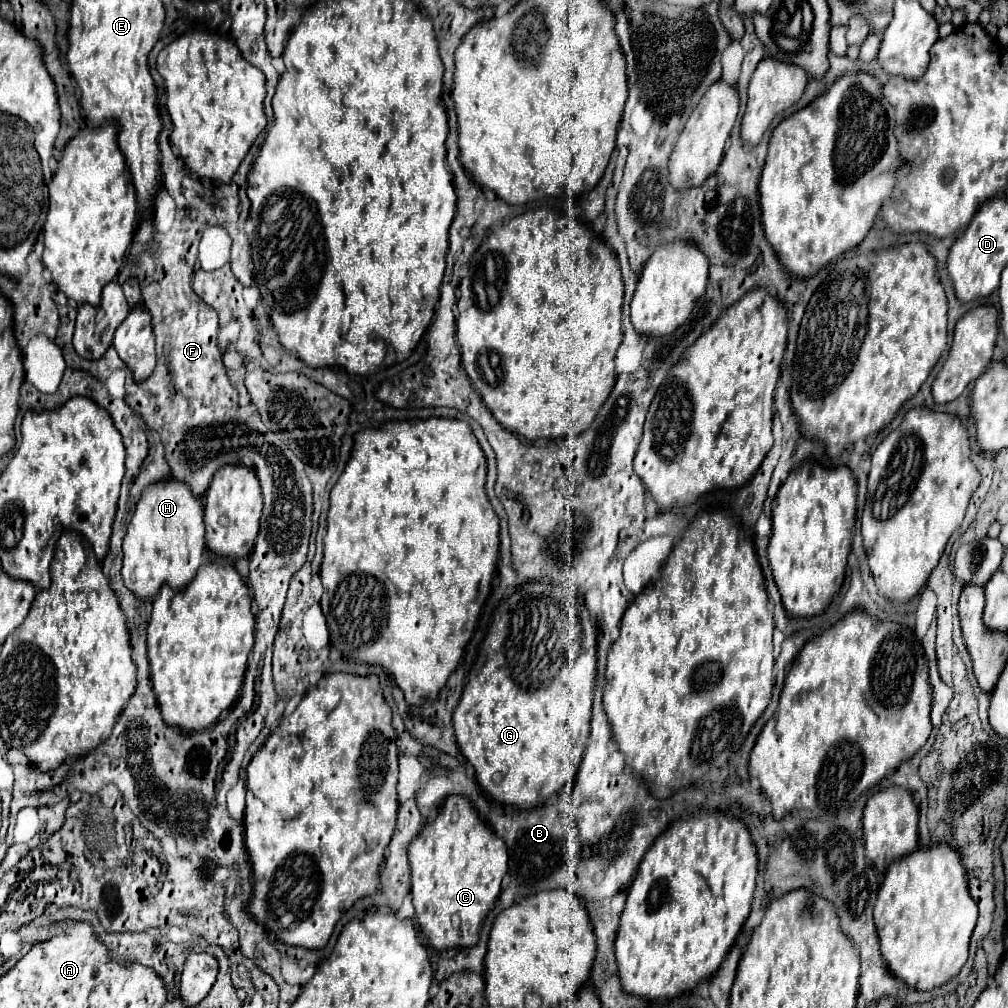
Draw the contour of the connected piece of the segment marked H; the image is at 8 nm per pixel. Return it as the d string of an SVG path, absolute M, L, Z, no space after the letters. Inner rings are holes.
M166 479L154 483L154 487L146 487L142 499L136 503L122 547L124 583L140 599L154 597L162 583L168 583L174 589L184 589L202 565L202 553L206 547L204 507L200 499L190 491L190 487L186 487L186 483L176 479Z

